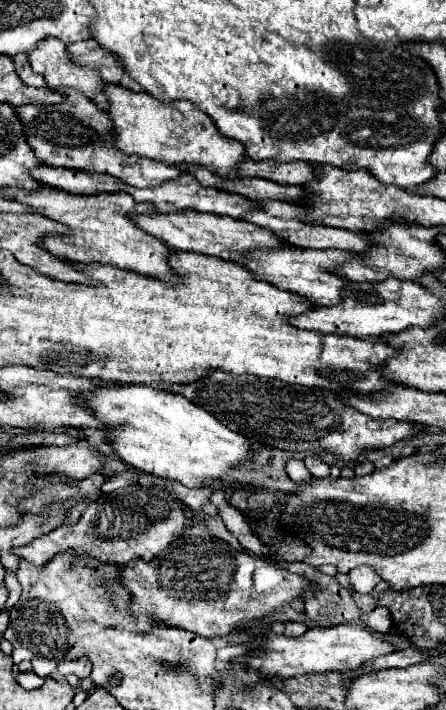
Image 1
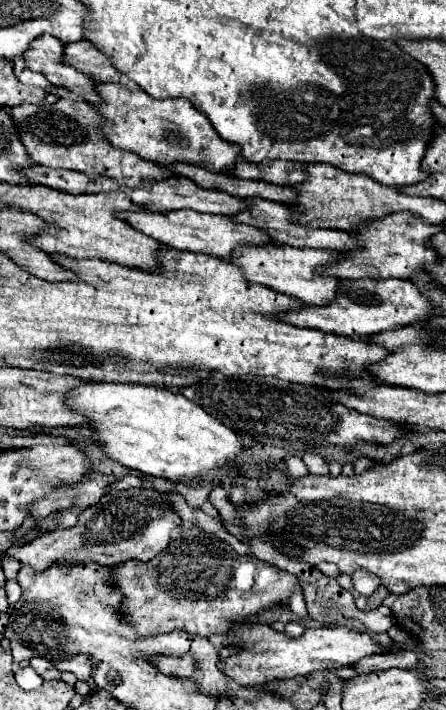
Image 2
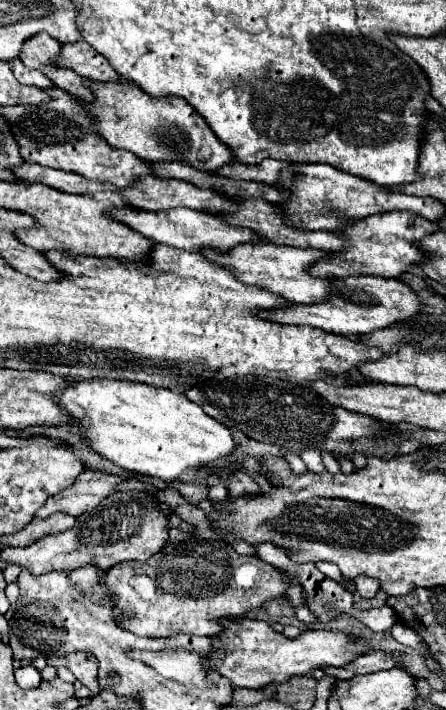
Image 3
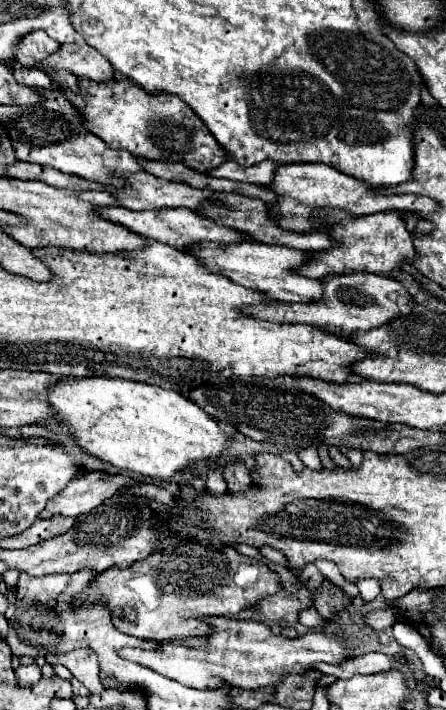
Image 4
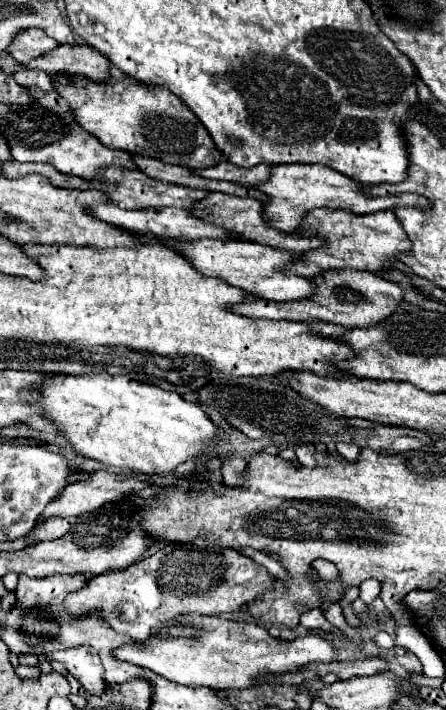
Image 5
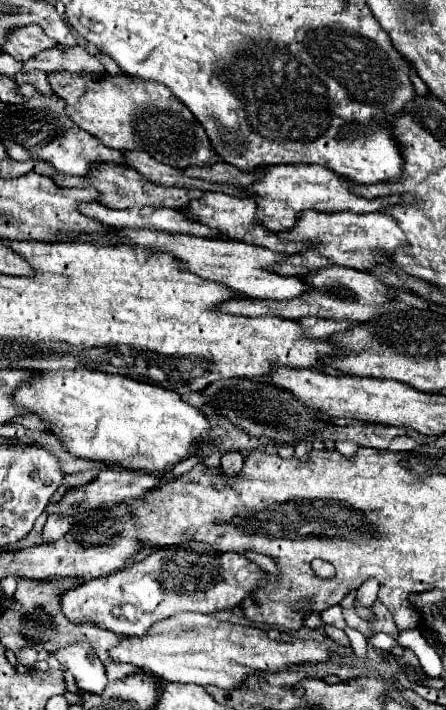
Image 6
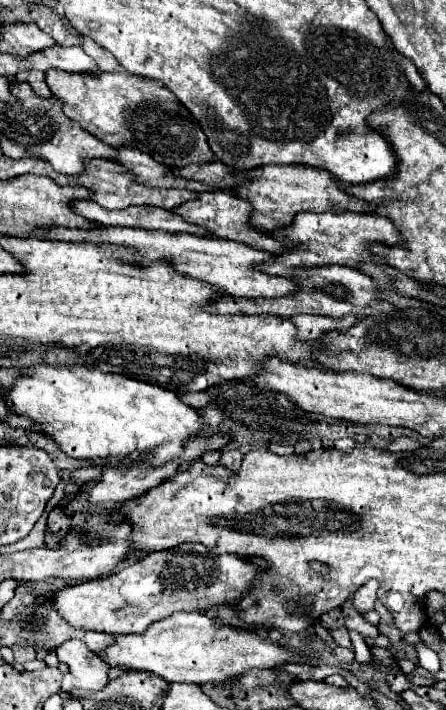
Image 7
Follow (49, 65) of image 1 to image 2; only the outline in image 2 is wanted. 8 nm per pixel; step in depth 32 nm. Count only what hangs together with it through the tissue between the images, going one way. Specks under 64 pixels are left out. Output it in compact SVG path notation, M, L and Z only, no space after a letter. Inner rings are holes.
M38 36L36 40L32 40L32 44L22 56L26 66L34 72L42 72L50 80L50 84L68 88L80 94L90 104L98 106L100 96L94 88L94 78L78 72L76 68L62 64L62 56L64 56L62 50L64 50L64 44L60 40L52 36Z

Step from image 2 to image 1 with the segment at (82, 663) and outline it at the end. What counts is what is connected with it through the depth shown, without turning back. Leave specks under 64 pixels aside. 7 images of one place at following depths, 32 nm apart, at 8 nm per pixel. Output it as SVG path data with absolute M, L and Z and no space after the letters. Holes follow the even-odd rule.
M76 658L76 660L70 660L70 662L62 662L62 664L58 664L58 672L60 674L76 674L80 680L84 680L84 678L88 678L90 676L90 672L92 672L92 664L90 664L90 660L88 658Z

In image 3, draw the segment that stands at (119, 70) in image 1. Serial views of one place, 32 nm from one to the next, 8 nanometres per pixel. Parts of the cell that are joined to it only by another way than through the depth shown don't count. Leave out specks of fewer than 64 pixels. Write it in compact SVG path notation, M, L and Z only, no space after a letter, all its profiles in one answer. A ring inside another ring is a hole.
M84 40L62 44L60 56L56 56L56 64L60 64L60 68L72 68L74 72L80 72L80 76L94 82L118 82L118 74L110 62Z

